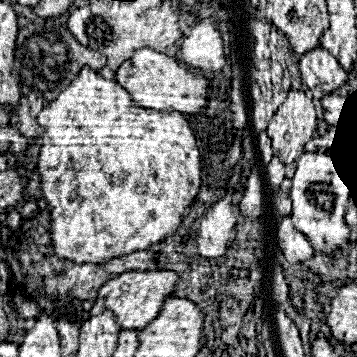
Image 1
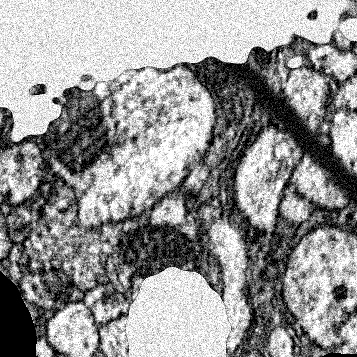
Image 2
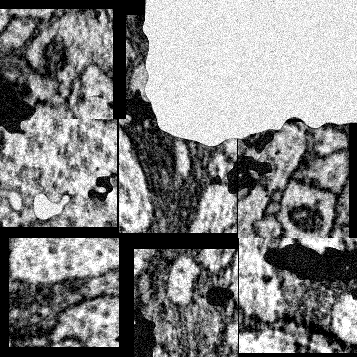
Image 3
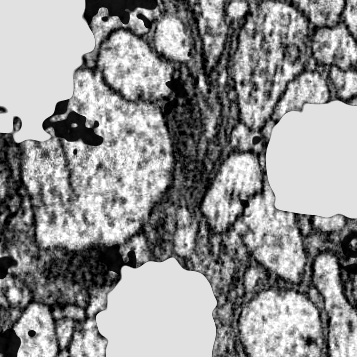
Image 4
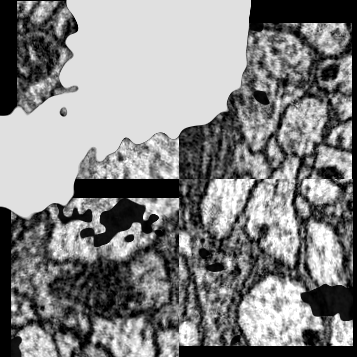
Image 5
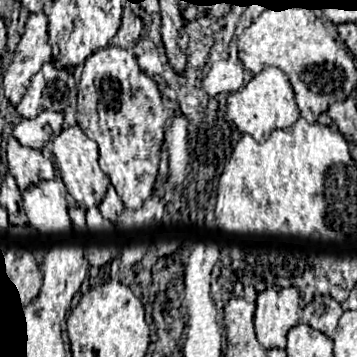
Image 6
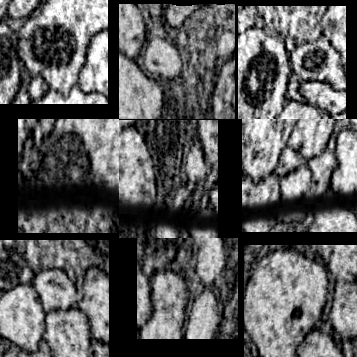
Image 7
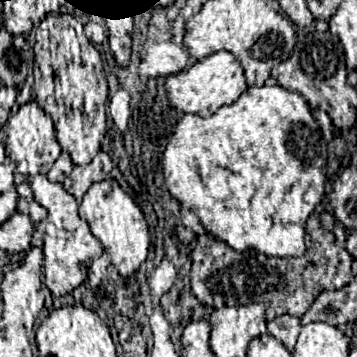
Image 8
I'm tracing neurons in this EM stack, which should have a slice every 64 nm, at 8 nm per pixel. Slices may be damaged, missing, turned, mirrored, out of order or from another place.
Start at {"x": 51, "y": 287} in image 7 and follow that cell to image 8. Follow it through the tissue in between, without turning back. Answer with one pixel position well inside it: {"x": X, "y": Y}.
{"x": 285, "y": 328}

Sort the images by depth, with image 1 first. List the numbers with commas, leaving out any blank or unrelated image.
1, 3, 4, 5, 8, 6, 2, 7

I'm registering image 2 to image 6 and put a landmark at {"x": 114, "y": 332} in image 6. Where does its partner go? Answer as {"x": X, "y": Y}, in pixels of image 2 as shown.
{"x": 316, "y": 277}

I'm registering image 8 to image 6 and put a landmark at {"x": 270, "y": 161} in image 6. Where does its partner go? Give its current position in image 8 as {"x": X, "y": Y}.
{"x": 217, "y": 131}

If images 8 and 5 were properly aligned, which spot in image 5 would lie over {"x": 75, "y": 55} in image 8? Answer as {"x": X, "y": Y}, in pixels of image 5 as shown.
{"x": 258, "y": 62}

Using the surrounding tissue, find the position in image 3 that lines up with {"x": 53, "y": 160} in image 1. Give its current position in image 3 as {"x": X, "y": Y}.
{"x": 7, "y": 172}

